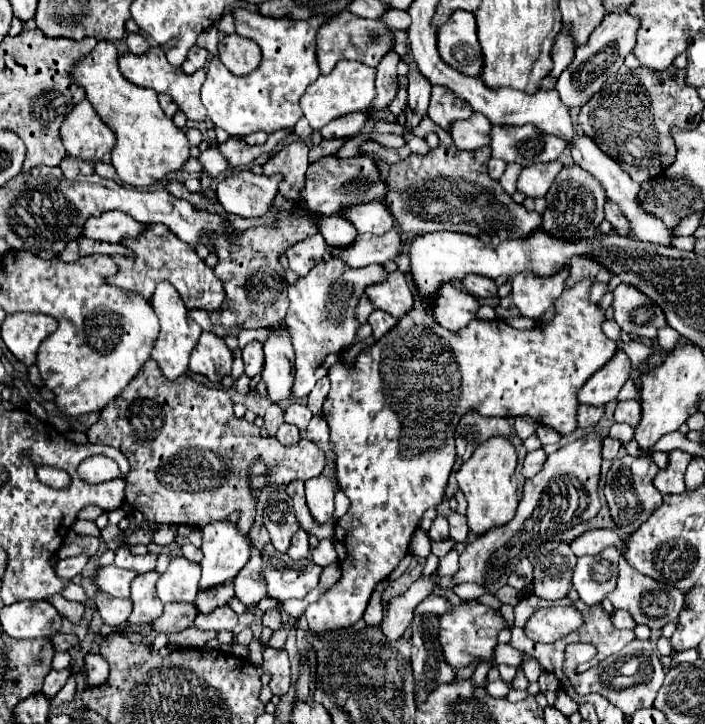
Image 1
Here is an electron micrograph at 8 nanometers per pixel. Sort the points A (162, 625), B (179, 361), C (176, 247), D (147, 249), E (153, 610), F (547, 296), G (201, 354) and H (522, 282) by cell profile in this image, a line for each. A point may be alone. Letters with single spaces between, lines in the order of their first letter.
A
B
C D
E
F H
G

